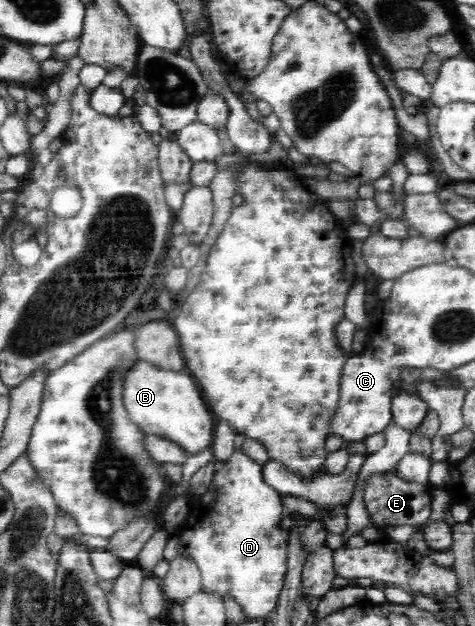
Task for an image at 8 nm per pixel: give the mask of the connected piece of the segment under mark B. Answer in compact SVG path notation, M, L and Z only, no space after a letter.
M144 360L135 361L123 378L123 401L128 417L145 435L163 437L185 450L188 456L209 446L214 435L213 417L201 398L199 388L185 372L160 370Z

